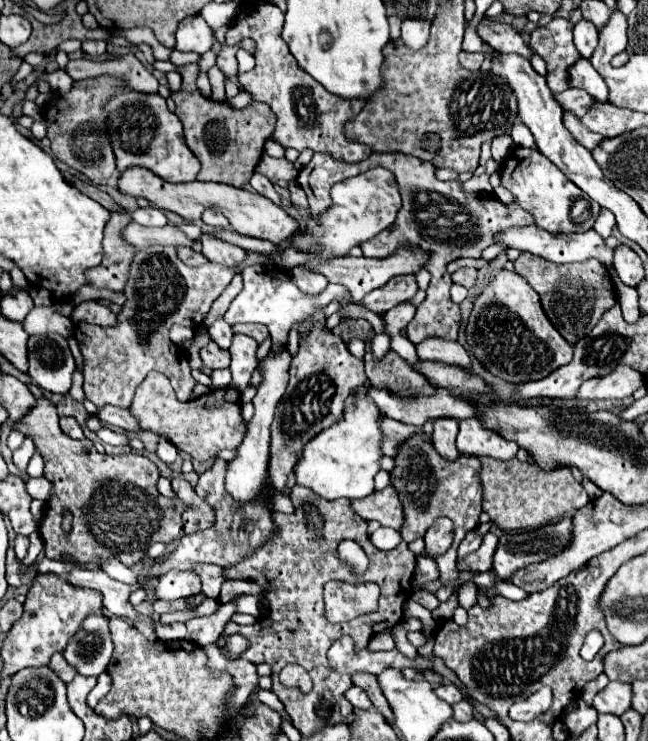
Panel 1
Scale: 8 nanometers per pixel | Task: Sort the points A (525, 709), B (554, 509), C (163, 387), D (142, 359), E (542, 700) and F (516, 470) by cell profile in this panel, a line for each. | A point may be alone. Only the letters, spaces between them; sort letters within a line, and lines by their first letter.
A E
B F
C
D

